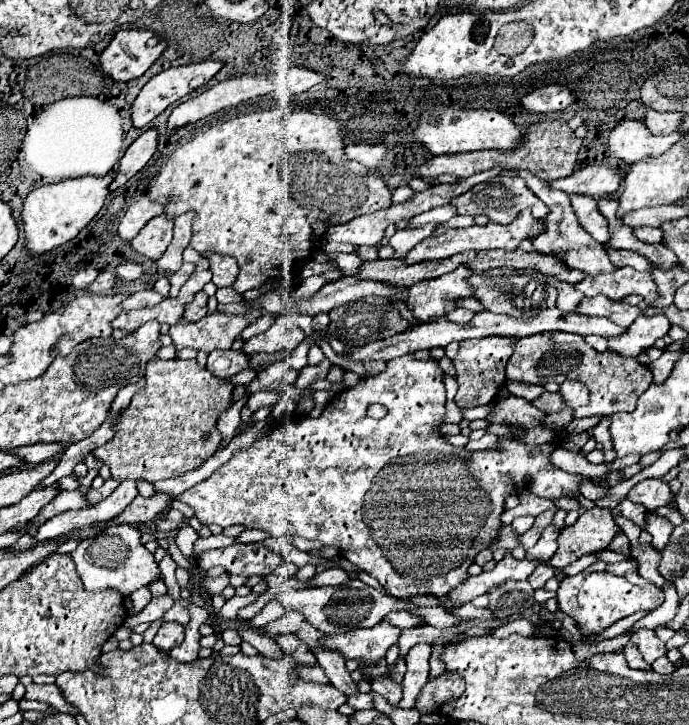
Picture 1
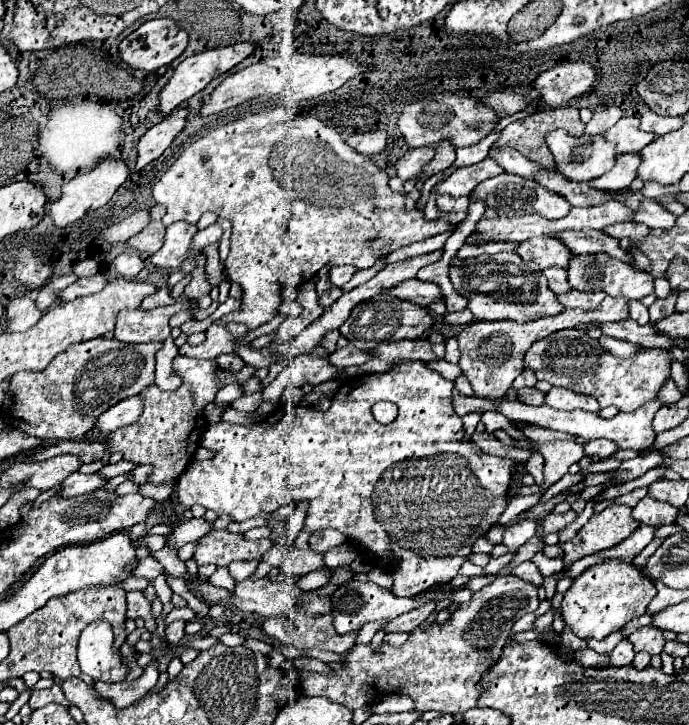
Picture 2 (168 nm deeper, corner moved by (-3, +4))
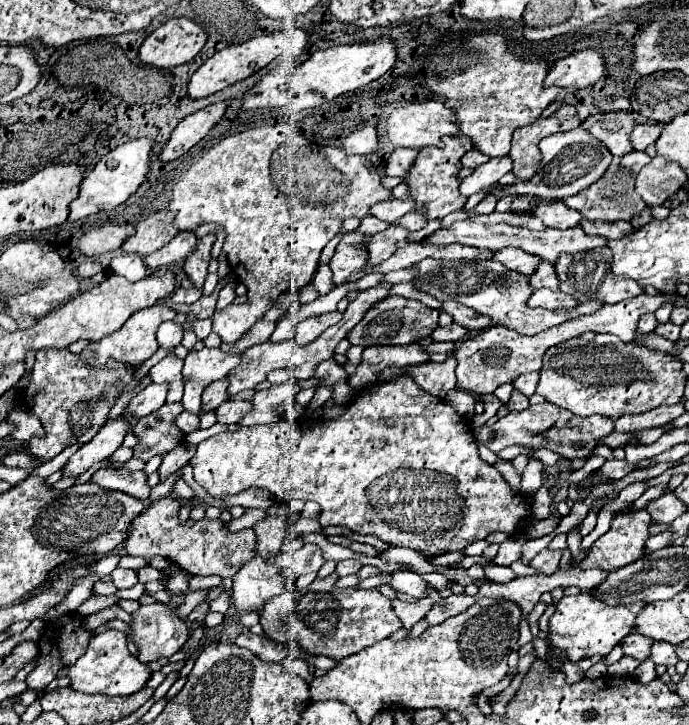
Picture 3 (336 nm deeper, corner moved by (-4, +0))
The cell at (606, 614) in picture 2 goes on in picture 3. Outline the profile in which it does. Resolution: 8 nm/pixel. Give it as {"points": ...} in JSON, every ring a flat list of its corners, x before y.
{"points":[[595,589,563,597,557,605,557,611,553,613,549,621,549,629,551,629,549,643,555,649,565,651,573,663,579,661,581,657,591,657,591,655,605,657,625,635,631,633,631,629,635,627,635,619,643,607,645,603,607,605,605,601,597,597]]}

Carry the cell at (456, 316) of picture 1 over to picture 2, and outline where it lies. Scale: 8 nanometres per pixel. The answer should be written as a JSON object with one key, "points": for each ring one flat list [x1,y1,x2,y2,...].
{"points":[[462,309,462,311,458,311,458,313,448,313,448,315,444,315,442,321,444,321,446,325,468,325,468,323,474,321,474,315,472,315,468,309]]}

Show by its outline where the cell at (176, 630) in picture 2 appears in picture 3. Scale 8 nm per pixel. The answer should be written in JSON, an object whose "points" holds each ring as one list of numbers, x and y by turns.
{"points":[[153,603,133,613,131,635,139,649,137,659,147,663,179,651,189,637,189,627,163,603]]}

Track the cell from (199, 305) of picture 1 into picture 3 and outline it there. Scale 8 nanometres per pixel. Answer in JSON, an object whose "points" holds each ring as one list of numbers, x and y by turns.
{"points":[[207,235,207,237,199,239,197,251,193,251,193,255,189,255,189,259,185,261,185,273,197,289,201,289,203,283,205,283,207,267,209,267,209,261,211,261,213,241,215,241,215,235]]}

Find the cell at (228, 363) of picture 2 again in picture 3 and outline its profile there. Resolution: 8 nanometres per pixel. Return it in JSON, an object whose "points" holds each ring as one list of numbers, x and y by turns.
{"points":[[223,377,223,379,213,381,213,383,203,391,203,411,205,411,205,413,207,413,207,411,217,409,223,401,227,401,227,399,229,399,227,387,229,387,227,377]]}

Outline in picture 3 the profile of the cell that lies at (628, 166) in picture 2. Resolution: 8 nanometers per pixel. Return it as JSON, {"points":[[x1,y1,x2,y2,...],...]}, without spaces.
{"points":[[631,151,625,157,621,157,621,167,629,169,633,173,639,173,649,161,651,161,651,157,645,151]]}

